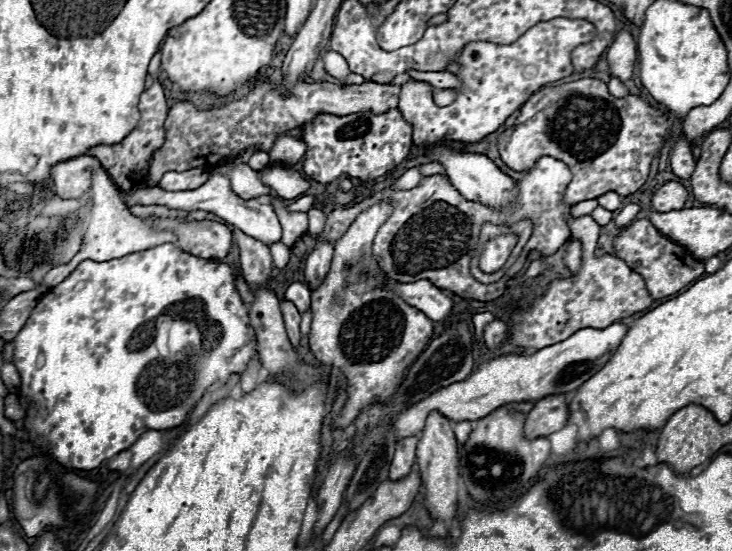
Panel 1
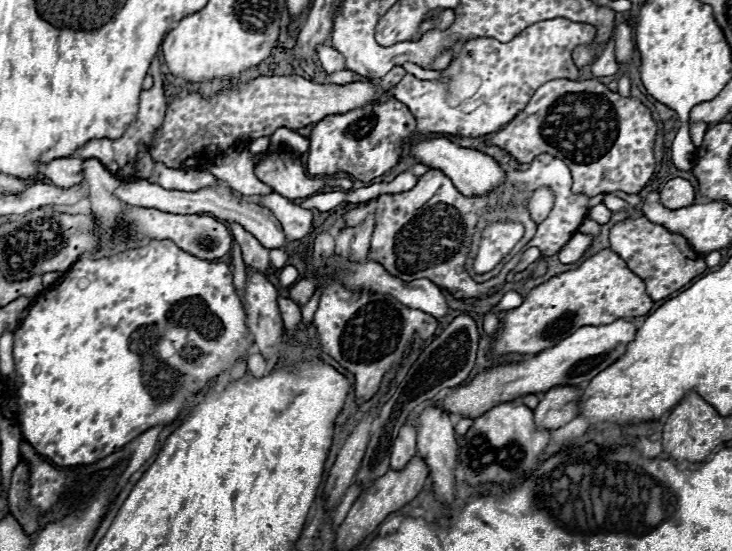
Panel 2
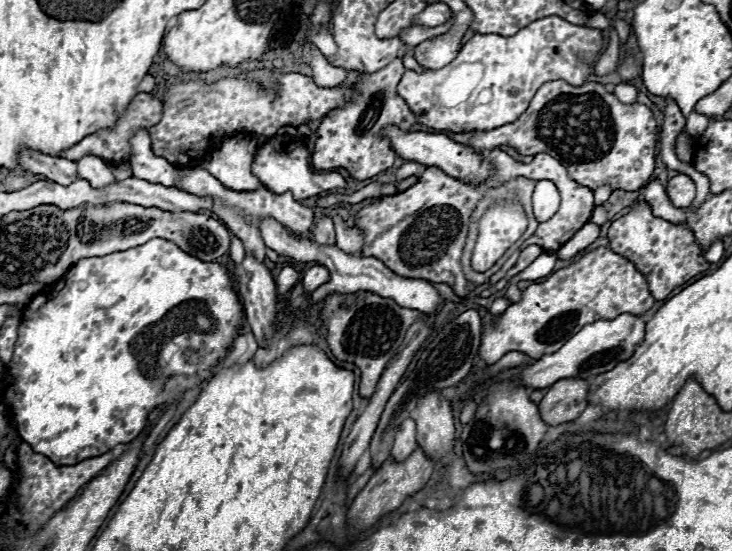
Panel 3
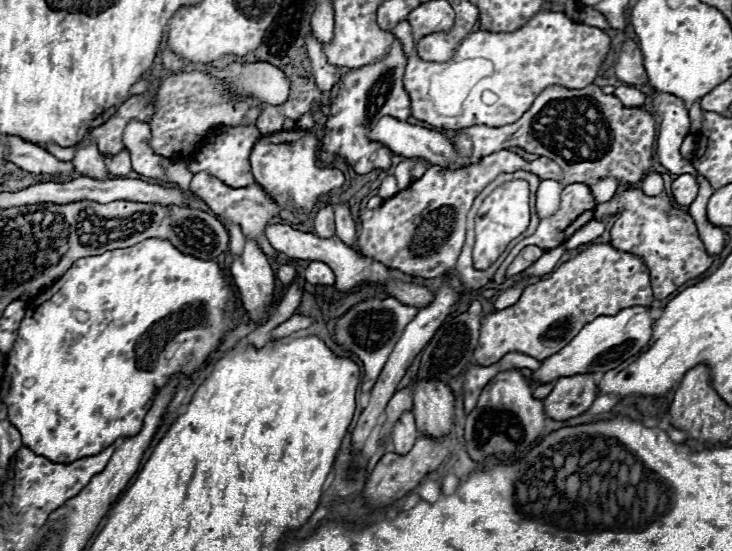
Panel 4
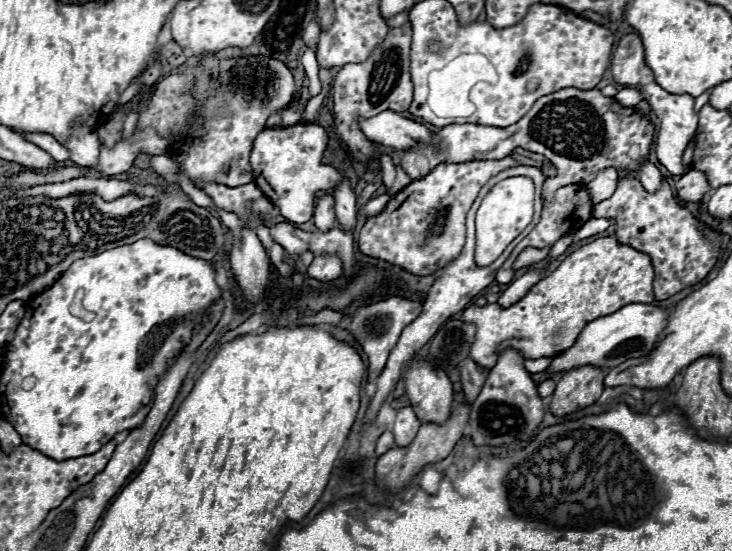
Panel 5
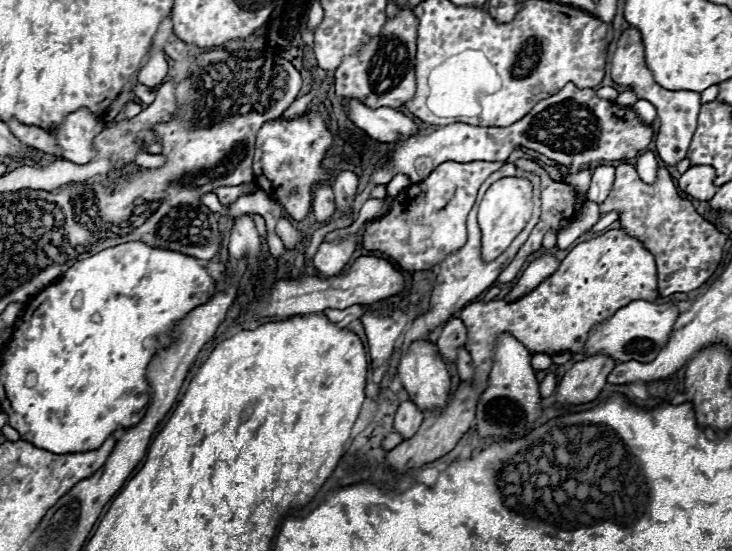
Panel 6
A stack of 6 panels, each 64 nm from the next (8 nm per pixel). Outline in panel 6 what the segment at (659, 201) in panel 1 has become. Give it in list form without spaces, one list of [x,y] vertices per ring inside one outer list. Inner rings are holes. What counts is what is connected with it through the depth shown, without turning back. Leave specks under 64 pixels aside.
[[[690,166],[680,178],[678,178],[678,188],[696,200],[710,200],[714,196],[716,186],[714,186],[716,170],[712,166]]]

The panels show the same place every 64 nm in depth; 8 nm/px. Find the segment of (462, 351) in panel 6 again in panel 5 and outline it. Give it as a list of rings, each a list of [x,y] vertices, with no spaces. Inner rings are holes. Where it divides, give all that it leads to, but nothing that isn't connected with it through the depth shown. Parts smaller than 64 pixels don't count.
[[[464,358],[460,362],[460,378],[462,378],[464,394],[466,394],[468,402],[472,402],[484,386],[484,384],[480,384],[482,382],[482,368],[476,366],[472,358]]]

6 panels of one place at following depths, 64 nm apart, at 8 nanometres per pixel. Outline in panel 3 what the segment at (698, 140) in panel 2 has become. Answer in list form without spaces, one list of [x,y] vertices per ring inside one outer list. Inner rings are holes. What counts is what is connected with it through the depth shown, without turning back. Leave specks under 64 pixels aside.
[[[692,110],[690,116],[688,116],[688,120],[686,120],[686,132],[688,132],[692,138],[698,138],[698,136],[702,136],[702,132],[706,130],[706,124],[708,124],[708,118],[702,116],[702,114],[698,114],[696,110]]]

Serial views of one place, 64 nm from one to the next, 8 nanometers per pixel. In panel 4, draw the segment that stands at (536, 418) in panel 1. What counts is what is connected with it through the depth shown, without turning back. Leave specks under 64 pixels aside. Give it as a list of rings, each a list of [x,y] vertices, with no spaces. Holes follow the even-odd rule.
[[[574,374],[558,378],[554,390],[544,398],[544,412],[552,420],[568,420],[586,412],[598,396],[594,374]]]

